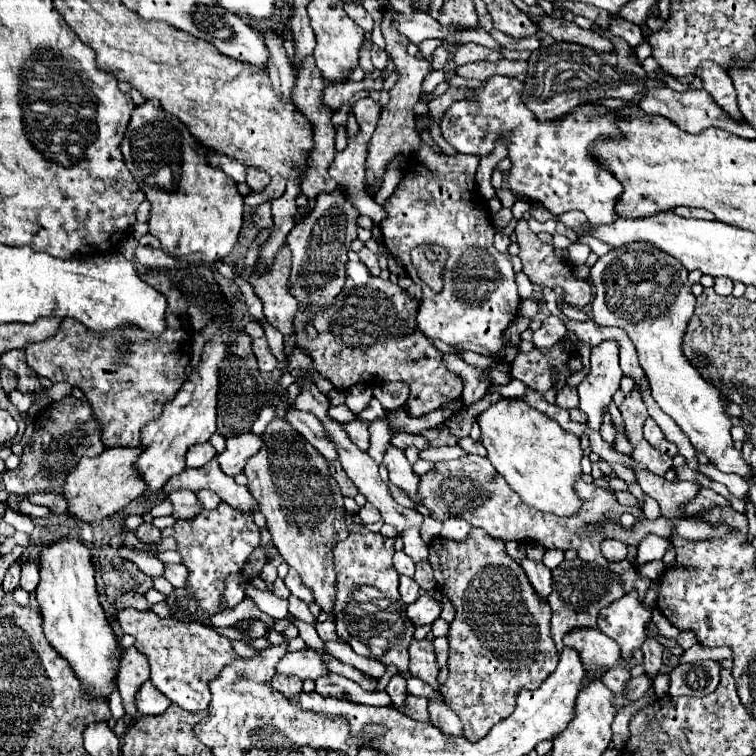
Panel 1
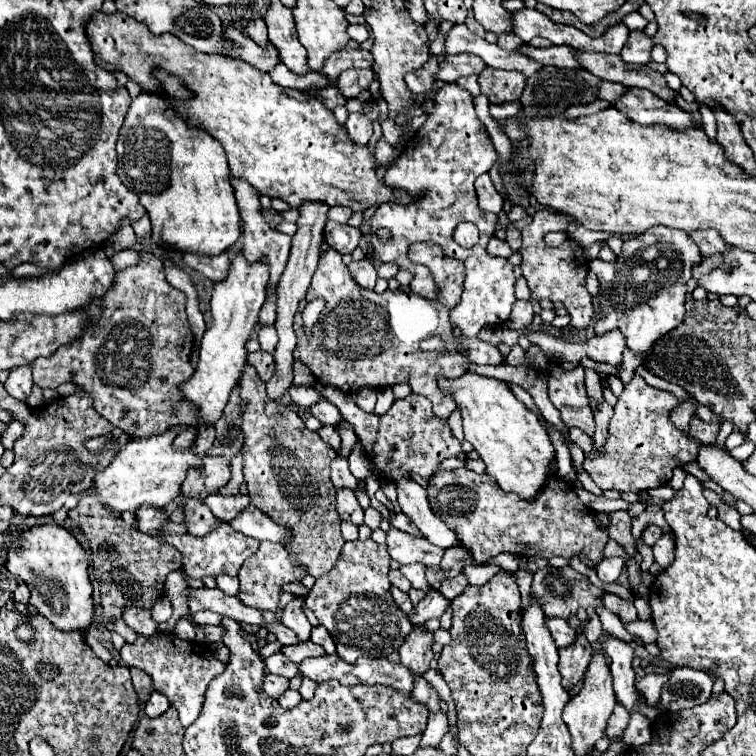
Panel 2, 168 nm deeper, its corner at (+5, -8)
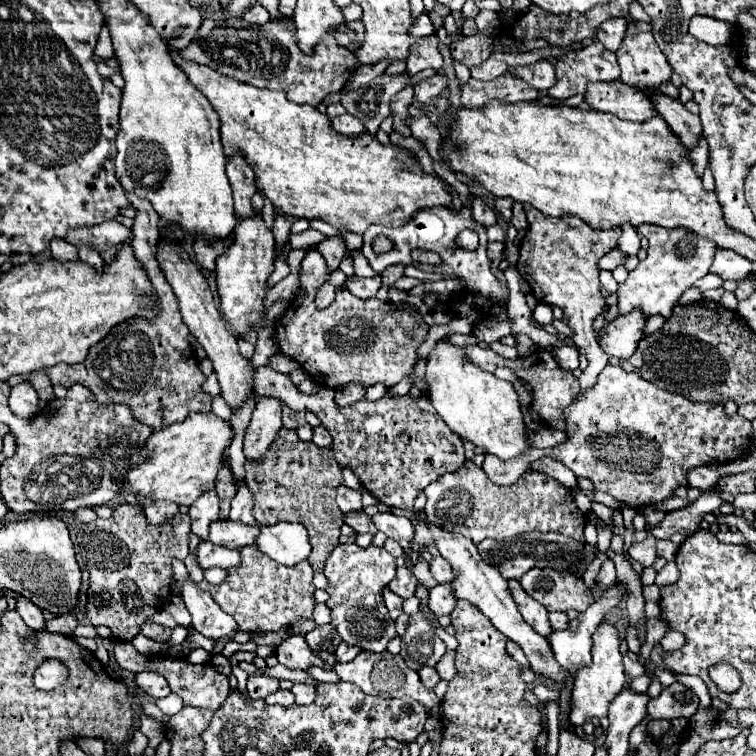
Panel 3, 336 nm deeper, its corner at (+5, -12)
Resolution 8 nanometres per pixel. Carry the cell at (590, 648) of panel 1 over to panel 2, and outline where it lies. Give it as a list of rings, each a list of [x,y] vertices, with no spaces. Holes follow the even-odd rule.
[[[546,616],[544,620],[546,620],[546,628],[550,630],[550,634],[552,634],[552,638],[554,638],[554,642],[556,642],[558,648],[564,648],[566,644],[572,644],[576,640],[574,630],[568,626],[566,620],[562,620],[562,618],[550,618],[550,616]]]

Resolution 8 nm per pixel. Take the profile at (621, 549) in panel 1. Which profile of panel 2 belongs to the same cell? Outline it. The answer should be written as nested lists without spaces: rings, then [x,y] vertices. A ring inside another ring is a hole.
[[[604,558],[598,568],[596,568],[596,574],[602,582],[610,584],[610,582],[616,582],[618,576],[622,574],[624,570],[624,560],[622,558]]]

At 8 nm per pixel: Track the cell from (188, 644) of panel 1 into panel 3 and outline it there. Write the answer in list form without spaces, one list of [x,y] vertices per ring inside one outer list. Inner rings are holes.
[[[118,640],[114,644],[114,658],[116,658],[116,662],[122,670],[128,670],[128,672],[134,672],[134,674],[138,674],[138,672],[162,674],[166,678],[170,690],[184,700],[184,706],[192,706],[192,708],[198,708],[198,710],[216,712],[220,708],[220,704],[224,702],[226,692],[230,688],[228,676],[220,674],[210,662],[190,664],[186,658],[170,658],[170,656],[160,656],[160,654],[144,656],[132,646],[132,642],[124,642],[124,640]]]

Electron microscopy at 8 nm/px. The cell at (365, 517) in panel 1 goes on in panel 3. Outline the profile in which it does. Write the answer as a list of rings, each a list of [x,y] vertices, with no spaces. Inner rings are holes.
[[[374,514],[372,516],[372,524],[376,526],[376,530],[384,532],[388,538],[394,538],[396,542],[399,542],[404,552],[406,552],[406,565],[412,570],[412,560],[410,560],[410,554],[412,554],[412,538],[414,538],[414,524],[412,520],[404,518],[404,516],[396,516],[396,514]]]

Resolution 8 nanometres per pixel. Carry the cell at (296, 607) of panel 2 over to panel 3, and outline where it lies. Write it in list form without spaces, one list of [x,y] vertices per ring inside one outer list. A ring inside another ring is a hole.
[[[292,634],[292,636],[288,636],[288,638],[276,648],[276,658],[278,658],[280,664],[284,664],[286,668],[292,668],[292,670],[306,670],[306,668],[312,666],[312,664],[330,670],[332,664],[336,662],[332,654],[312,650],[302,634]]]

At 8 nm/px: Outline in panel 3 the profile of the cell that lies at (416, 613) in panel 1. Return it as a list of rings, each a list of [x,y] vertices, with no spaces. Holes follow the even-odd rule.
[[[448,582],[444,584],[436,584],[432,590],[430,590],[430,610],[436,614],[436,616],[444,616],[444,614],[450,614],[456,606],[456,598],[452,596],[452,588]]]

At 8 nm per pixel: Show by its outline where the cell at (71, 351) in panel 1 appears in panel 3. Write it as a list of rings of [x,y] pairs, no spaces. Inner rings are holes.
[[[126,194],[132,208],[138,210],[138,216],[132,224],[132,240],[130,246],[134,250],[134,258],[146,270],[158,298],[158,312],[154,318],[146,320],[140,316],[128,318],[116,324],[106,338],[94,344],[84,362],[78,364],[58,364],[44,368],[42,372],[56,386],[70,388],[70,384],[82,384],[92,390],[98,404],[126,404],[130,406],[134,418],[152,430],[162,430],[170,424],[186,420],[192,412],[210,412],[210,396],[202,392],[202,382],[206,376],[198,368],[198,358],[188,342],[190,330],[182,320],[178,298],[172,292],[166,276],[160,270],[156,260],[156,244],[158,244],[158,214],[146,200],[138,196]]]

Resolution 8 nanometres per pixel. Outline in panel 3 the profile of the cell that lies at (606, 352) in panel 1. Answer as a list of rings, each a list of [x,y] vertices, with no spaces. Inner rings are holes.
[[[630,312],[626,316],[618,316],[604,328],[600,338],[600,346],[608,356],[616,358],[630,358],[636,350],[636,344],[642,338],[642,328],[646,318],[642,312]]]

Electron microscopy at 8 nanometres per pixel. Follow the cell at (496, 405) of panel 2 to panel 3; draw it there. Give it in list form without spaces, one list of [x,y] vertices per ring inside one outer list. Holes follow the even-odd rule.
[[[440,340],[434,352],[428,356],[426,380],[430,384],[428,398],[442,420],[450,426],[452,432],[472,442],[476,448],[482,448],[484,454],[494,454],[500,460],[510,460],[528,452],[528,448],[532,446],[514,386],[466,362],[462,348],[450,346],[446,340]]]

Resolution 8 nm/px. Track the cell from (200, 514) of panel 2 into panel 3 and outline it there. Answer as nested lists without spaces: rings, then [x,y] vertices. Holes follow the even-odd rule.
[[[214,520],[210,524],[208,540],[226,548],[242,548],[252,546],[258,536],[258,526],[246,526],[230,520]]]

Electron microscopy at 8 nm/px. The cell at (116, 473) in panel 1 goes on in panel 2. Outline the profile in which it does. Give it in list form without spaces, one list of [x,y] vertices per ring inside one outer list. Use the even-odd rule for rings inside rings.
[[[176,426],[162,434],[148,436],[142,440],[128,442],[112,460],[108,468],[96,476],[96,494],[102,496],[102,504],[116,512],[134,512],[142,502],[152,502],[156,506],[168,506],[178,494],[180,486],[188,476],[188,470],[202,470],[202,458],[194,452],[194,446],[174,448],[174,438],[186,428]]]

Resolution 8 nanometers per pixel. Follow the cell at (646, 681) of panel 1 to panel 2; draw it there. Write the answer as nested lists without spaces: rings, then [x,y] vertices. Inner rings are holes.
[[[616,704],[610,720],[608,720],[608,726],[606,726],[606,738],[608,740],[616,740],[616,738],[622,738],[626,726],[628,726],[628,720],[630,720],[630,714],[620,706]]]

